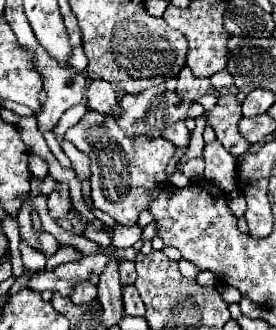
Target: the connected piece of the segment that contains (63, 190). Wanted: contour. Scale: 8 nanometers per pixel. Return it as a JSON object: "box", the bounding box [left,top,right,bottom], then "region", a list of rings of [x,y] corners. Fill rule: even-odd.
{"box":[47,183,69,219],"region":[[[57,183],[55,191],[51,195],[47,195],[47,207],[49,207],[49,215],[53,219],[67,217],[67,211],[69,211],[69,183]]]}

